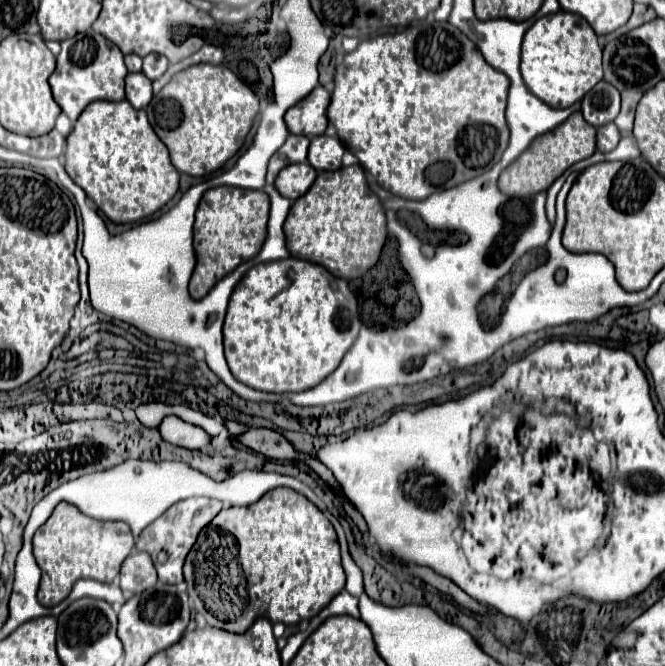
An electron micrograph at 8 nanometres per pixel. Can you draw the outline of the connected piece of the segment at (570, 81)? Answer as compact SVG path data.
M564 10L542 16L526 32L522 42L522 78L532 94L552 108L568 108L582 100L590 88L602 80L602 48L590 24Z

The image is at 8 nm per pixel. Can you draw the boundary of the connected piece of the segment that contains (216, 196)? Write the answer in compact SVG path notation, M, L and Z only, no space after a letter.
M218 186L210 188L202 196L194 224L194 248L198 260L190 280L190 296L194 300L204 298L218 280L222 280L238 264L254 258L260 252L266 240L268 212L270 212L270 198L262 190Z

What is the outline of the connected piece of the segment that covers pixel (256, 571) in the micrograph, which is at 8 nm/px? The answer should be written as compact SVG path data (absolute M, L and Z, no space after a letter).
M274 488L272 492L266 492L256 504L252 506L234 506L234 508L228 508L228 510L222 510L198 536L196 544L192 546L192 550L188 552L188 558L186 558L186 564L184 564L184 576L186 576L186 582L188 582L188 594L190 594L190 600L194 602L194 608L206 618L206 622L214 628L222 628L226 632L234 632L234 634L242 634L246 632L256 618L262 618L266 616L270 622L284 622L284 624L298 624L300 620L310 620L314 618L322 608L326 608L326 604L344 588L344 570L342 570L342 564L340 564L340 546L338 538L336 538L336 532L334 532L334 526L330 524L330 520L302 494L294 492L294 490L288 490L288 488Z

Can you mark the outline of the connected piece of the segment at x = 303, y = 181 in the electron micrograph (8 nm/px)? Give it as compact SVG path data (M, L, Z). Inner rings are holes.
M306 162L290 164L278 174L276 188L282 196L286 196L288 200L294 202L308 192L314 178L316 178L316 170L310 164L306 164Z

